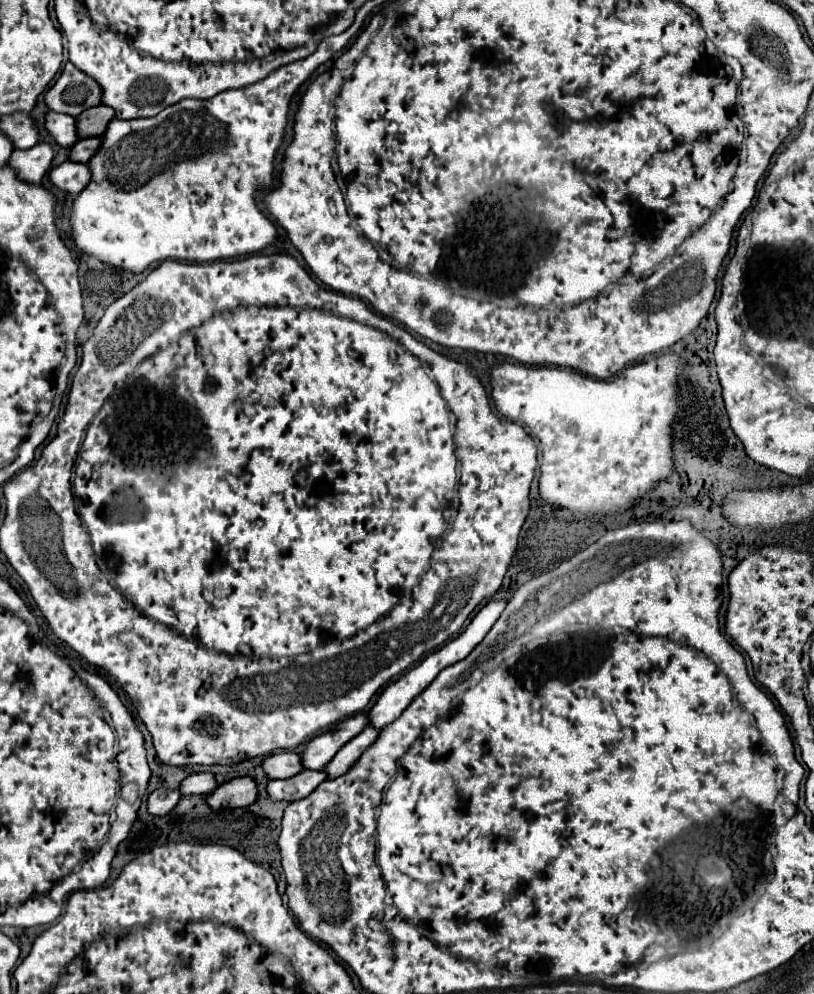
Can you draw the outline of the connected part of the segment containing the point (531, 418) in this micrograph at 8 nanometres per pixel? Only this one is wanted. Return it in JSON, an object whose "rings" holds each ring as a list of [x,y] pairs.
{"rings":[[[664,353],[660,357],[650,357],[648,361],[630,365],[626,371],[610,377],[610,379],[596,379],[596,377],[588,377],[582,375],[573,369],[558,366],[526,367],[526,365],[517,362],[502,362],[496,367],[490,369],[490,383],[492,383],[492,399],[498,407],[498,411],[518,423],[526,423],[526,427],[530,427],[532,435],[536,435],[542,443],[542,465],[540,465],[540,481],[538,481],[538,493],[540,497],[550,505],[550,507],[558,507],[558,509],[570,509],[570,511],[578,511],[578,513],[600,513],[600,515],[614,515],[614,513],[624,513],[628,509],[632,509],[638,499],[642,499],[646,493],[650,493],[662,479],[666,479],[672,473],[672,425],[678,417],[680,405],[678,405],[678,379],[680,375],[686,371],[688,361],[682,359],[678,353]]]}

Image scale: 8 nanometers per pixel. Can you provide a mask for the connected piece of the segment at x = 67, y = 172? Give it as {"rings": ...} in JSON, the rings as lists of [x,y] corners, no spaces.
{"rings":[[[64,161],[62,165],[54,167],[48,177],[50,177],[52,185],[56,185],[58,189],[62,189],[70,195],[78,195],[90,181],[88,165],[72,163],[72,161]]]}

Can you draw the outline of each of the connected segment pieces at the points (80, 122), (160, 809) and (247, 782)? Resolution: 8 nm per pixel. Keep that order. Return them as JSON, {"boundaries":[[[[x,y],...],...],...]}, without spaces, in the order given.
{"boundaries":[[[[106,105],[90,107],[88,111],[84,111],[84,113],[80,113],[80,115],[76,117],[76,131],[78,131],[78,137],[80,137],[80,139],[86,139],[86,137],[100,137],[112,117],[114,117],[112,107],[106,107]]],[[[160,787],[160,789],[152,791],[150,797],[148,797],[148,813],[152,813],[152,815],[168,815],[176,807],[178,801],[180,801],[178,791]]],[[[238,777],[238,779],[218,785],[216,791],[212,791],[212,795],[206,797],[206,803],[212,809],[220,809],[222,805],[234,809],[234,807],[252,805],[256,801],[256,797],[258,797],[258,789],[256,789],[254,779]]]]}

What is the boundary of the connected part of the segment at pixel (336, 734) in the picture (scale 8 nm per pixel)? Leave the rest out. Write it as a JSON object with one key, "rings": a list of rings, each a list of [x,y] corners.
{"rings":[[[358,713],[358,715],[344,719],[330,731],[320,733],[318,737],[310,739],[304,753],[300,755],[304,759],[304,769],[322,771],[324,765],[336,755],[336,751],[344,747],[350,739],[354,739],[366,725],[368,725],[366,713]]]}

